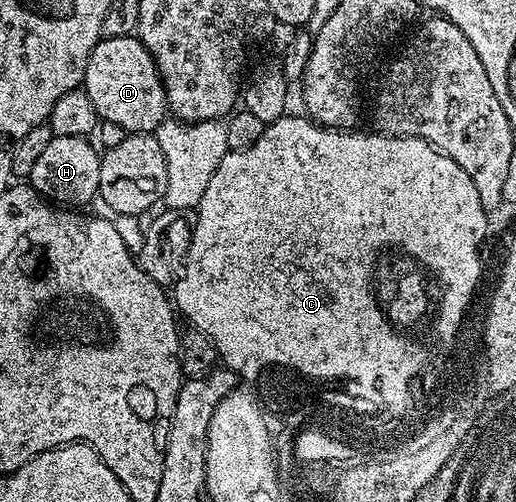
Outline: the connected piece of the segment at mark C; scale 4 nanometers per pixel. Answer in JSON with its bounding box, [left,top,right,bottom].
[175,113,489,409]

